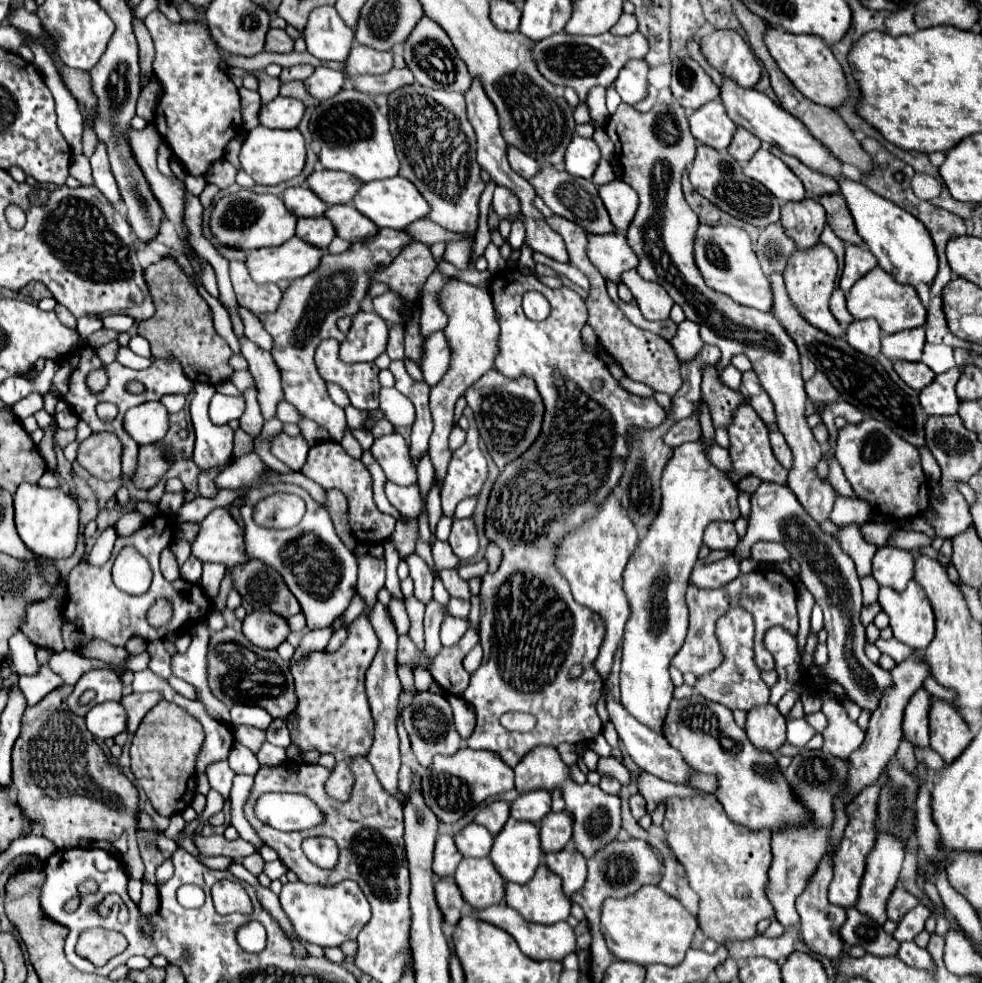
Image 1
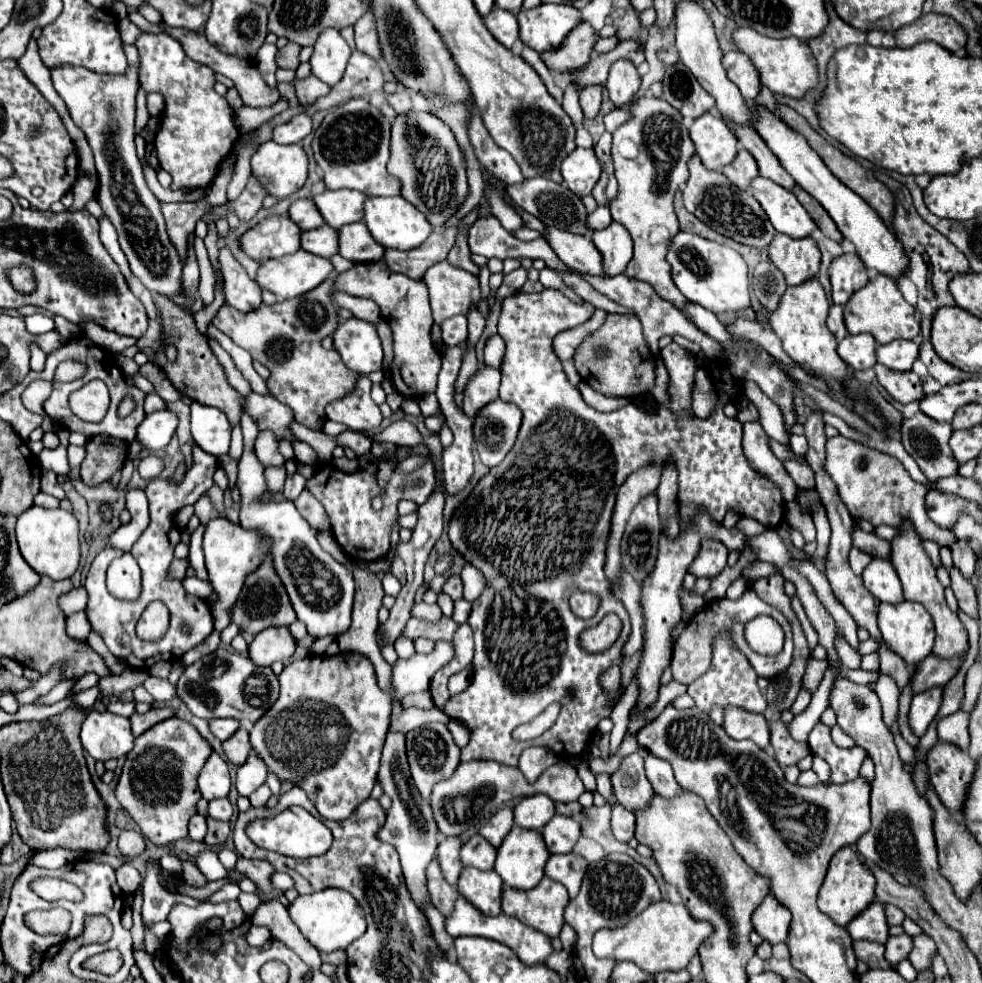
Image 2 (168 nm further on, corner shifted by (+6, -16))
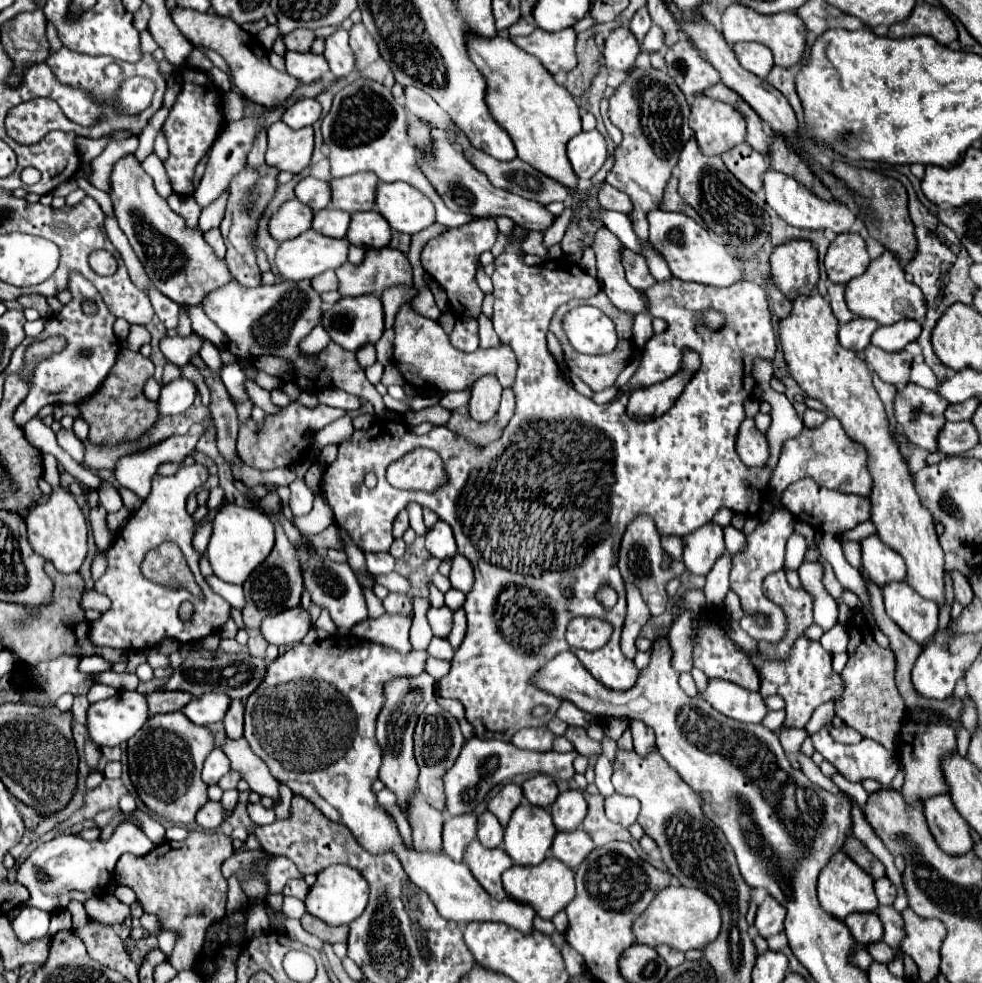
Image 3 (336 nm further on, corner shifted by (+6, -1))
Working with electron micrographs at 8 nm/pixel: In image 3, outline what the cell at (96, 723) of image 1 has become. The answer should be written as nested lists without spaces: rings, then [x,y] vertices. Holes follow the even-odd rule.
[[[121,691],[107,701],[93,703],[87,715],[89,737],[101,747],[129,741],[149,719],[147,699],[137,691]]]

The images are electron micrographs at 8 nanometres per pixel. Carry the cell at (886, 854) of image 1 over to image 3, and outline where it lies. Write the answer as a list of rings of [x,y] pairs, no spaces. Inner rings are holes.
[[[853,913],[845,919],[845,925],[849,927],[855,943],[861,947],[867,947],[867,945],[883,939],[883,925],[881,925],[877,913],[867,913],[867,915]]]

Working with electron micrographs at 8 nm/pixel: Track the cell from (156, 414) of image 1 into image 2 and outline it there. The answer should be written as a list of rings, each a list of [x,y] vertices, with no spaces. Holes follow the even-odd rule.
[[[161,410],[147,414],[145,420],[137,428],[137,440],[143,446],[143,450],[149,452],[161,452],[177,428],[177,416],[171,410]]]

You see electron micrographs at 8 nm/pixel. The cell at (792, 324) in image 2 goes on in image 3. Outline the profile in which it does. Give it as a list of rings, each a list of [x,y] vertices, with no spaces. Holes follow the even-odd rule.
[[[817,291],[811,297],[797,297],[793,301],[791,317],[779,321],[779,337],[789,373],[807,397],[819,399],[827,411],[843,423],[847,435],[865,447],[867,469],[873,477],[873,491],[869,495],[871,521],[877,527],[877,535],[887,547],[905,559],[907,583],[915,587],[921,597],[943,605],[943,549],[937,541],[933,515],[915,491],[907,461],[899,451],[895,435],[889,431],[883,403],[873,389],[867,363],[861,361],[857,353],[839,345],[837,331],[839,321]],[[867,387],[871,389],[871,397],[867,397]]]

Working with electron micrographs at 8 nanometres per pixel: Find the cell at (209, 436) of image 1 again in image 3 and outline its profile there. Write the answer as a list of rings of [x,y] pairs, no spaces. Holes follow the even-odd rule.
[[[197,462],[189,467],[181,467],[175,475],[163,477],[155,475],[153,479],[153,493],[143,501],[141,509],[129,517],[127,525],[121,533],[117,533],[117,539],[113,545],[105,551],[107,555],[107,573],[97,579],[95,591],[101,595],[107,595],[111,599],[111,609],[103,613],[97,621],[91,623],[91,641],[95,645],[105,645],[113,649],[123,651],[145,651],[155,647],[163,639],[177,639],[181,643],[199,641],[211,633],[219,633],[219,629],[231,619],[231,605],[213,589],[207,585],[205,577],[199,571],[199,559],[201,553],[193,549],[193,531],[195,531],[195,519],[187,513],[186,500],[188,495],[203,486],[208,479],[208,469]],[[165,541],[173,541],[183,551],[187,565],[191,567],[195,581],[205,593],[205,601],[189,597],[187,589],[183,587],[167,587],[159,585],[155,581],[149,581],[141,573],[141,561],[149,549],[159,547]],[[183,601],[193,603],[193,617],[189,621],[183,621],[179,617],[179,607]]]

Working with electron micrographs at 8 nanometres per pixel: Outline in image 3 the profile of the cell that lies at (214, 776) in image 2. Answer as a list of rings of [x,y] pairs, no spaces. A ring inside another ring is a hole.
[[[213,749],[203,765],[203,781],[207,785],[215,785],[227,771],[229,771],[229,761],[221,749]]]

